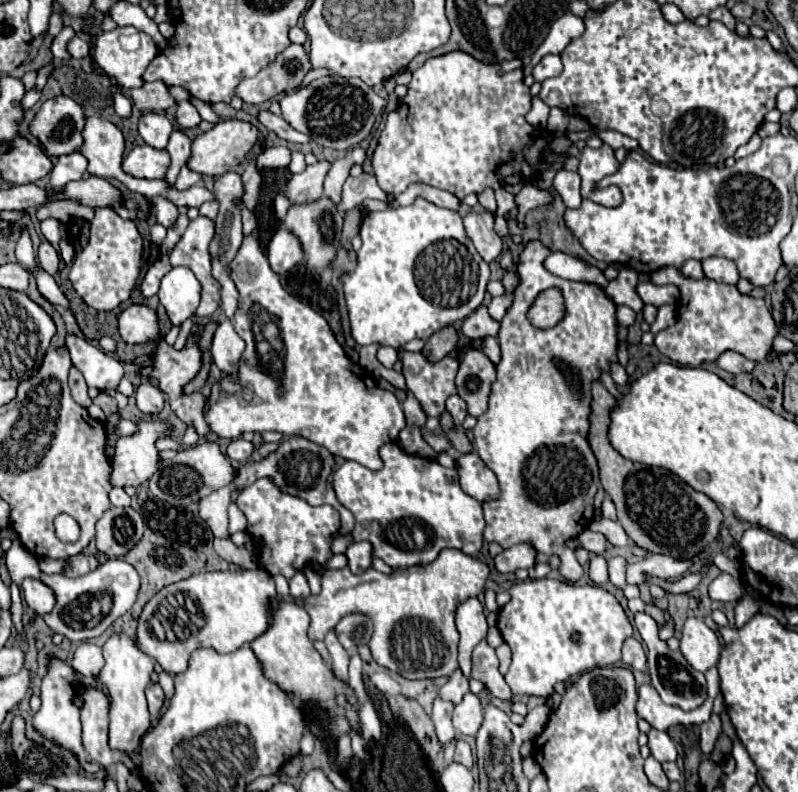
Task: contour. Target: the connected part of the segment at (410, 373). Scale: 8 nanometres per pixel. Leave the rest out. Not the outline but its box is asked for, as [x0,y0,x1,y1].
[398,351,458,417]

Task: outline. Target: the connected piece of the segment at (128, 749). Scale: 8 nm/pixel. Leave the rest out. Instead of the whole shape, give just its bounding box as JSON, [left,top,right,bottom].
[100,633,154,753]

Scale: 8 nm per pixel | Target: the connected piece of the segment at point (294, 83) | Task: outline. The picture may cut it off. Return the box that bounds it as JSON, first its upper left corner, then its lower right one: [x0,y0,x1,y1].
[236,45,312,105]

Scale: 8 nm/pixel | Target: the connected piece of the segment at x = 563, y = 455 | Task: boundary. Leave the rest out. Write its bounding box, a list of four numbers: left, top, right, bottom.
[474,241,618,581]

